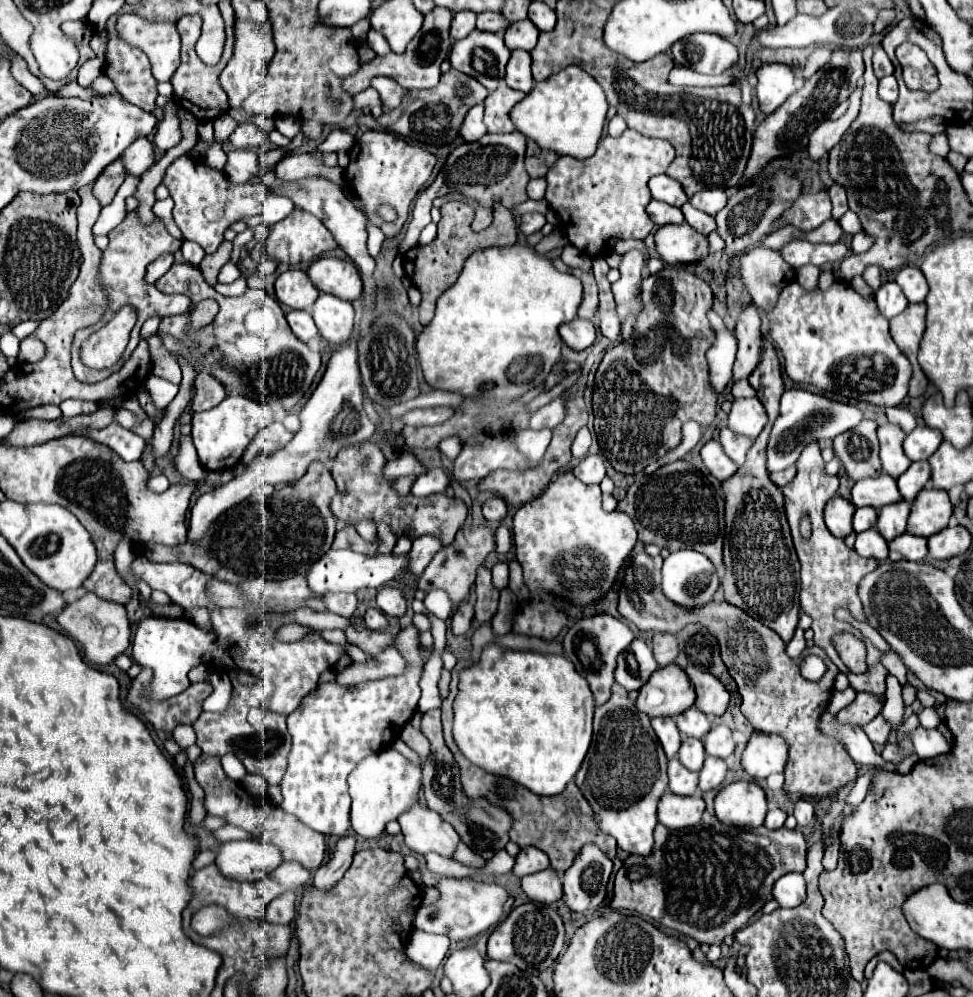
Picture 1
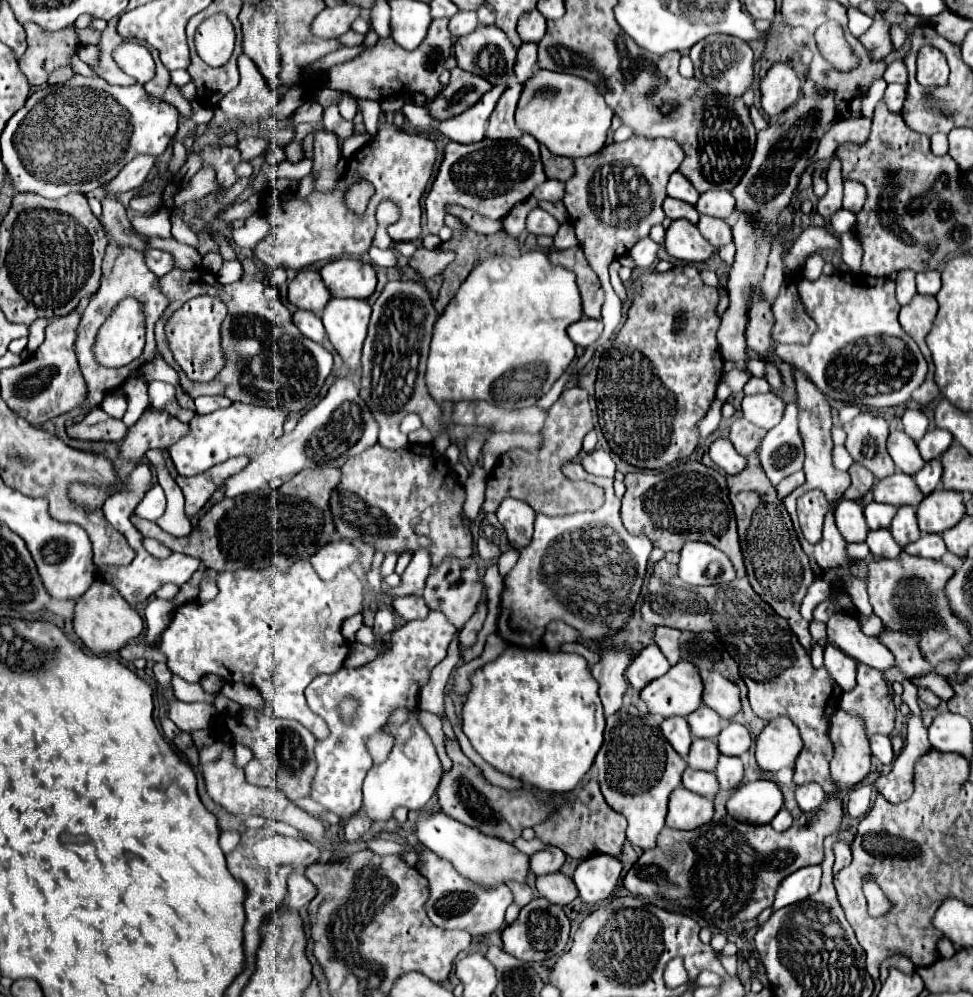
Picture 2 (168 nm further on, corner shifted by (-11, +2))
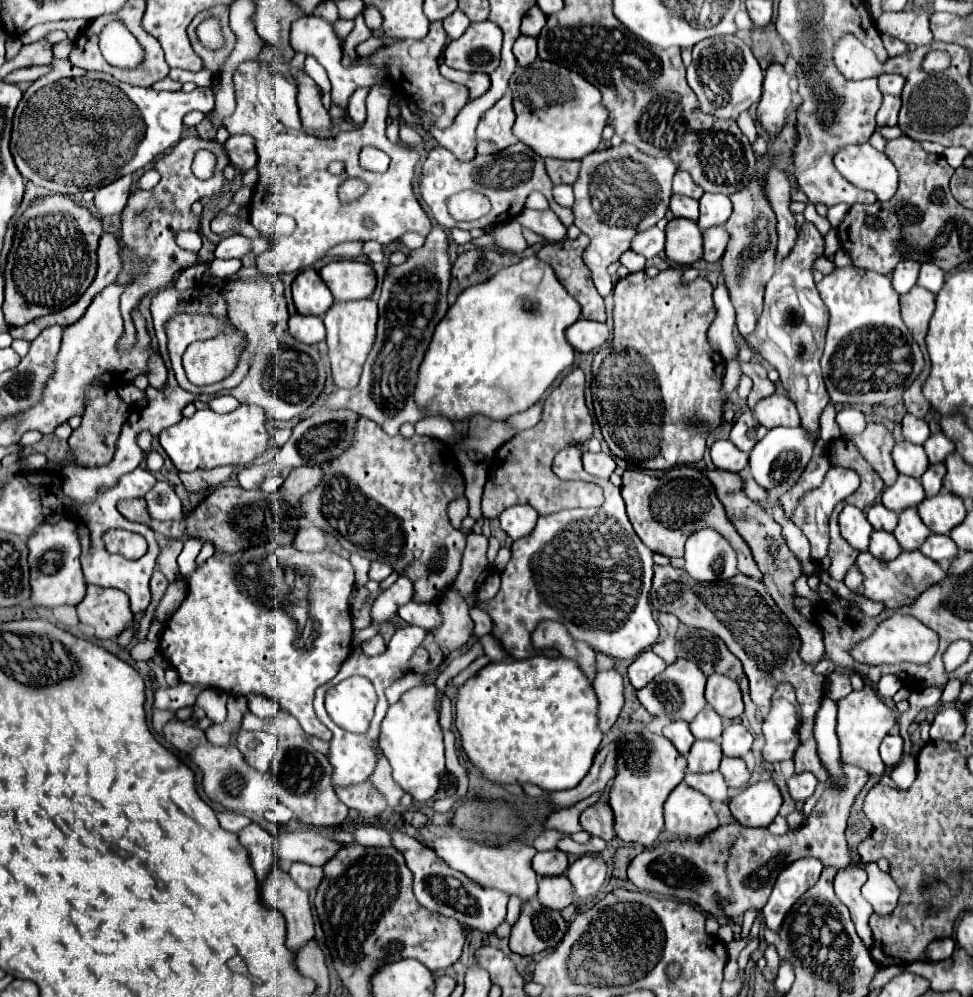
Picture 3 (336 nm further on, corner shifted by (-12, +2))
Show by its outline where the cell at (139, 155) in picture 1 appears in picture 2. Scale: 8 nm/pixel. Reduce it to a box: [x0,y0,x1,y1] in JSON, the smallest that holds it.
[108,155,156,195]

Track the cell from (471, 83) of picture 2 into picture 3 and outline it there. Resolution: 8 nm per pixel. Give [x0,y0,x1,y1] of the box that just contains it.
[441,65,491,99]

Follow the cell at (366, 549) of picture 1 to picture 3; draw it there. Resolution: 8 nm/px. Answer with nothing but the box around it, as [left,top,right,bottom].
[349,553,371,585]

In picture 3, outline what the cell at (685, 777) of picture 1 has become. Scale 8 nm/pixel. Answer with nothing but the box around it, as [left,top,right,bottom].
[683,771,729,801]

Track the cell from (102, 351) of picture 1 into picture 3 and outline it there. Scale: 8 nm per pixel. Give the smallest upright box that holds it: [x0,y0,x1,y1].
[119,137,227,345]

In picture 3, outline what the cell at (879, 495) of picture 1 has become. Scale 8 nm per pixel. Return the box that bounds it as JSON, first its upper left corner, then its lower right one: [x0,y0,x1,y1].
[881,475,925,513]

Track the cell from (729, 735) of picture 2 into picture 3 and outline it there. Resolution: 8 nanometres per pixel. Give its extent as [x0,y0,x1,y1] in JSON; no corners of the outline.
[721,723,753,757]

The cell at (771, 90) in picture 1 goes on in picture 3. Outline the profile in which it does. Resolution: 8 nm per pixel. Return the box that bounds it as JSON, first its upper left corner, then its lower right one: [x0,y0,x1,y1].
[757,63,791,137]

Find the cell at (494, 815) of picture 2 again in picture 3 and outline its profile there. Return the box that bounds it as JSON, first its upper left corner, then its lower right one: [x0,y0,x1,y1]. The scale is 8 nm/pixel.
[547,741,617,807]

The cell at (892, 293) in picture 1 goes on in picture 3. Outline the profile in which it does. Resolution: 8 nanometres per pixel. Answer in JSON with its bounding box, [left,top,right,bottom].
[891,259,921,295]

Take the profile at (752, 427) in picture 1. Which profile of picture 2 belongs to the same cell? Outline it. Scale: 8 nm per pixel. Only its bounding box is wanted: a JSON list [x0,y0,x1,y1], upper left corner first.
[742,391,784,429]

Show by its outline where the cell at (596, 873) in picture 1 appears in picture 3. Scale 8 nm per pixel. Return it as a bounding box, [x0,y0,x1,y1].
[567,855,607,897]

